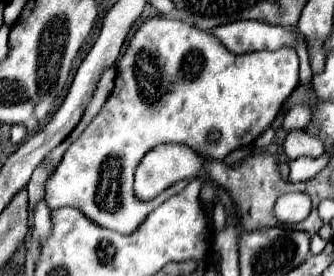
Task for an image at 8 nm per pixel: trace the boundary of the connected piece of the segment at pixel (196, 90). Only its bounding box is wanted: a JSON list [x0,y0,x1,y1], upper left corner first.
[47,18,299,234]

